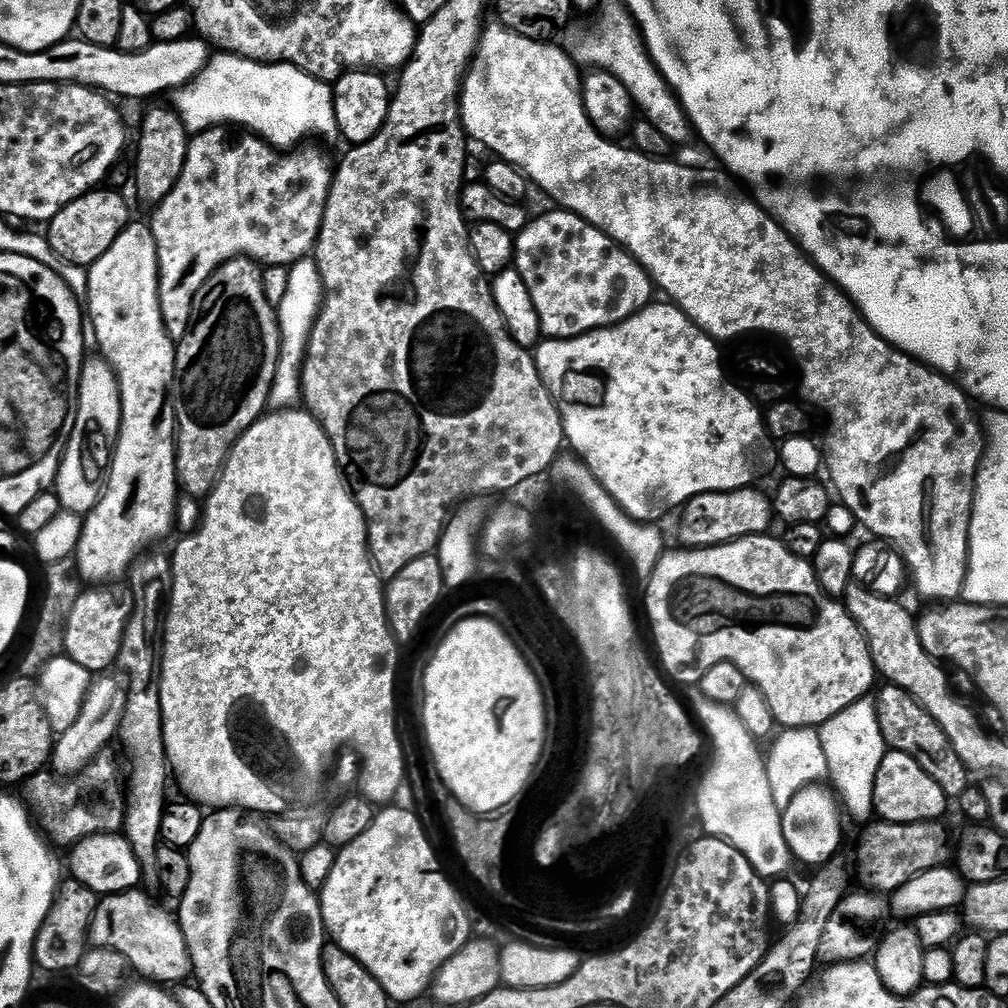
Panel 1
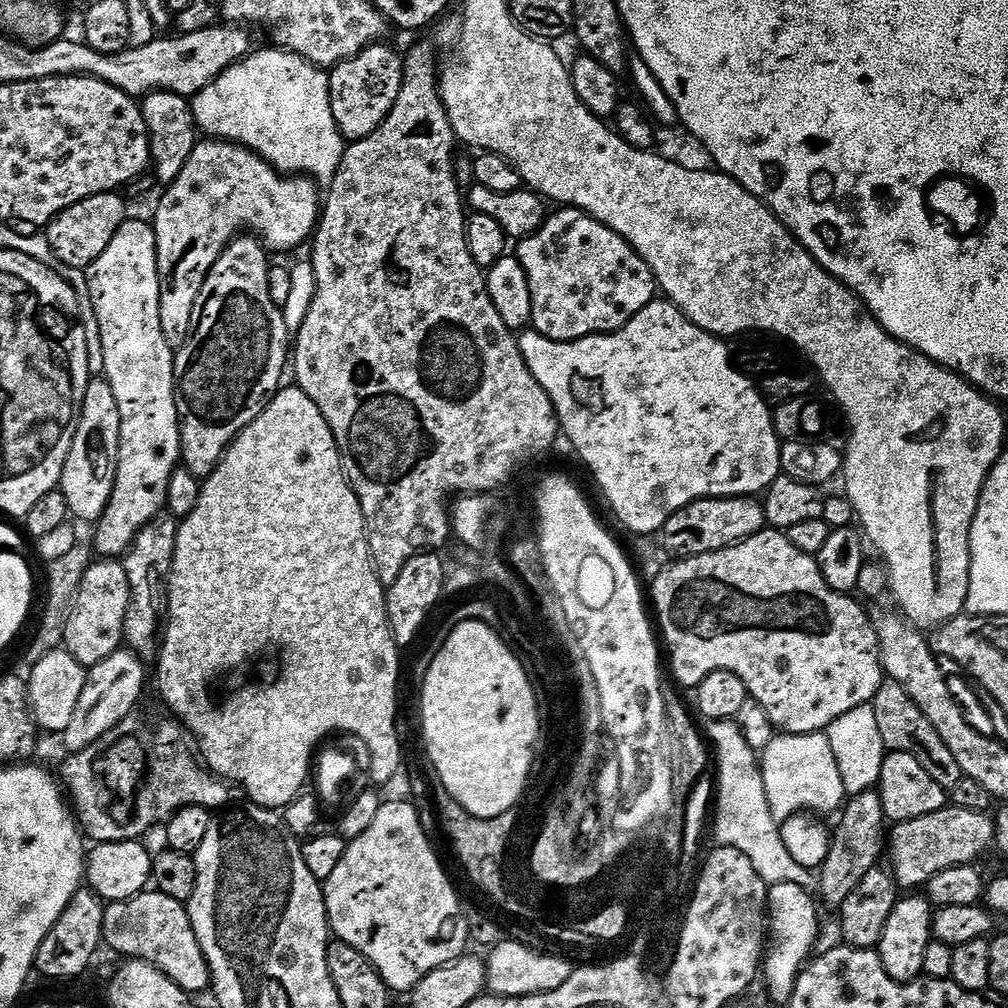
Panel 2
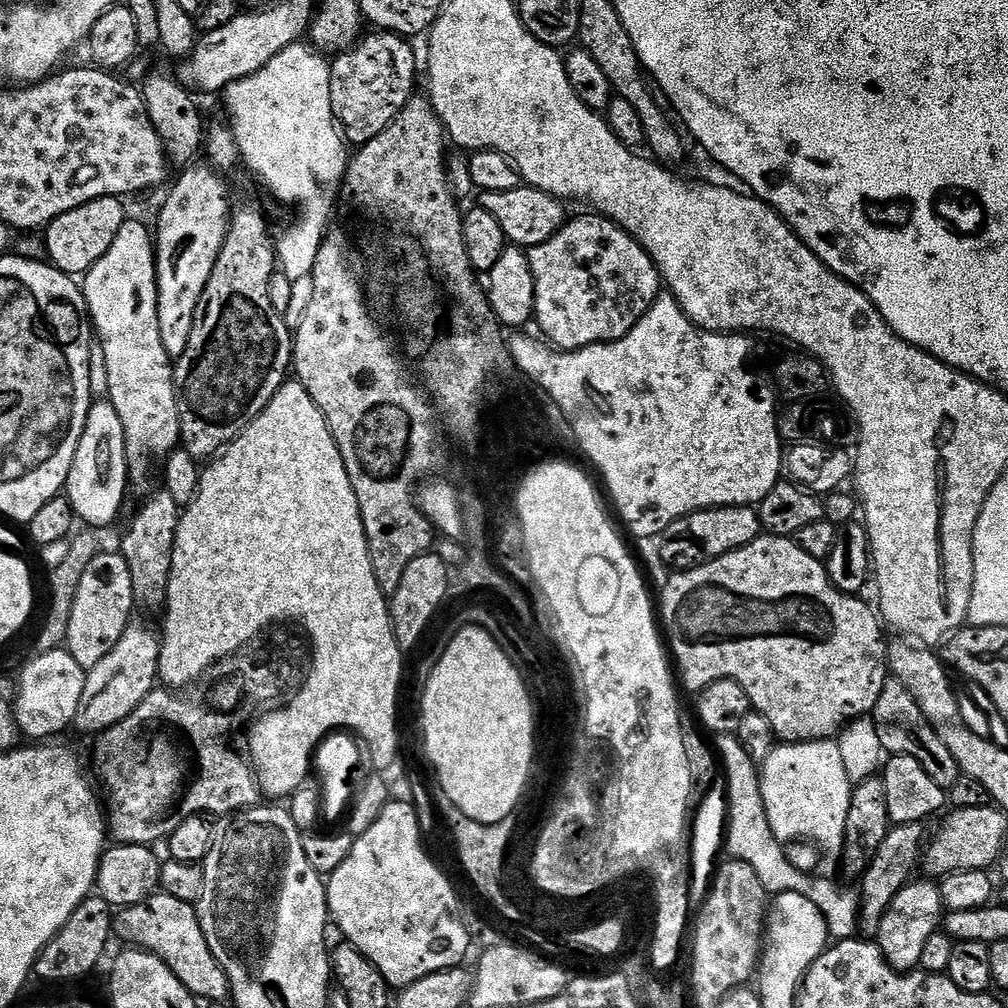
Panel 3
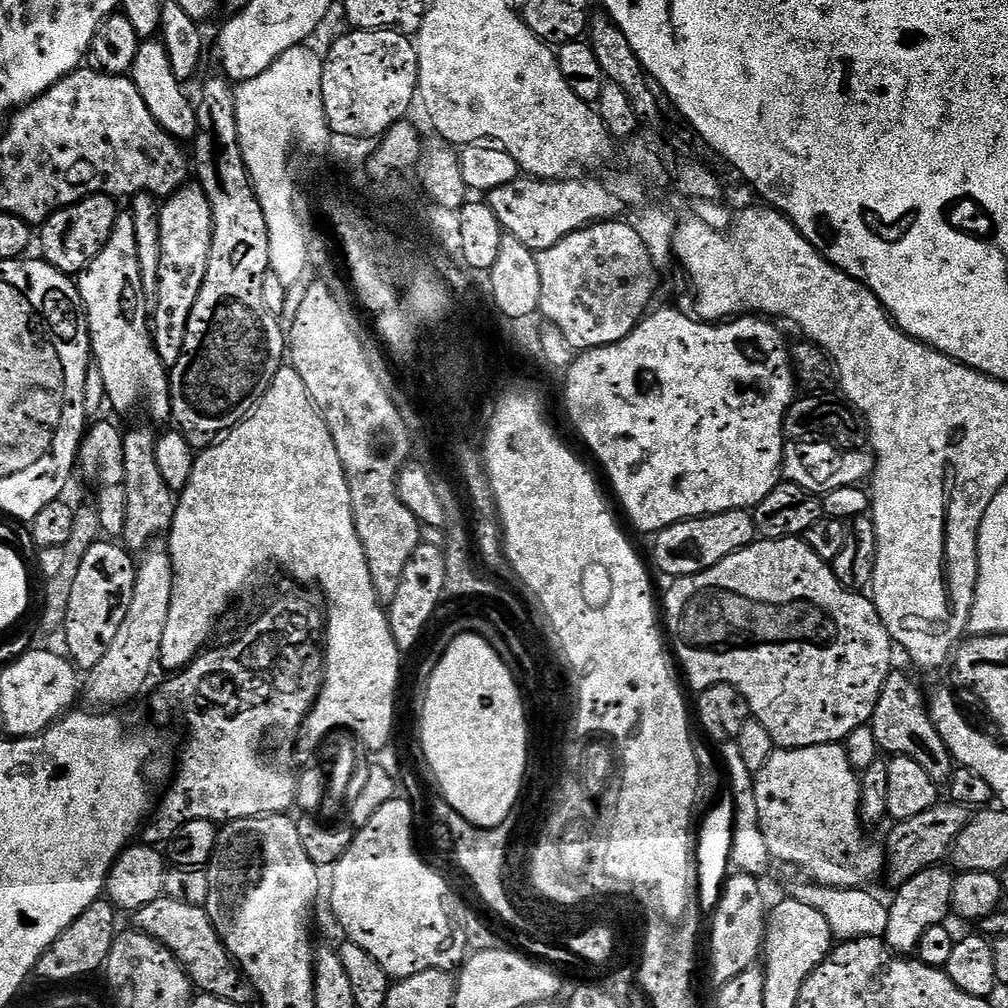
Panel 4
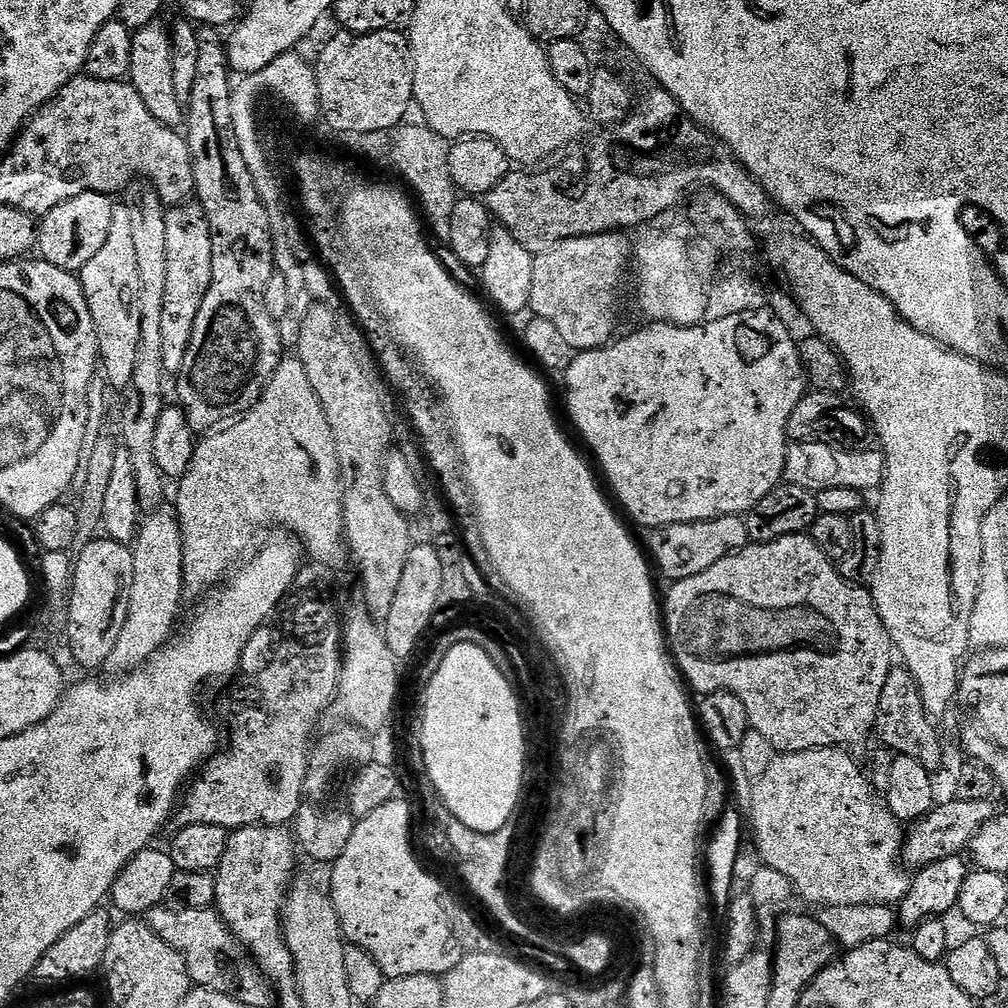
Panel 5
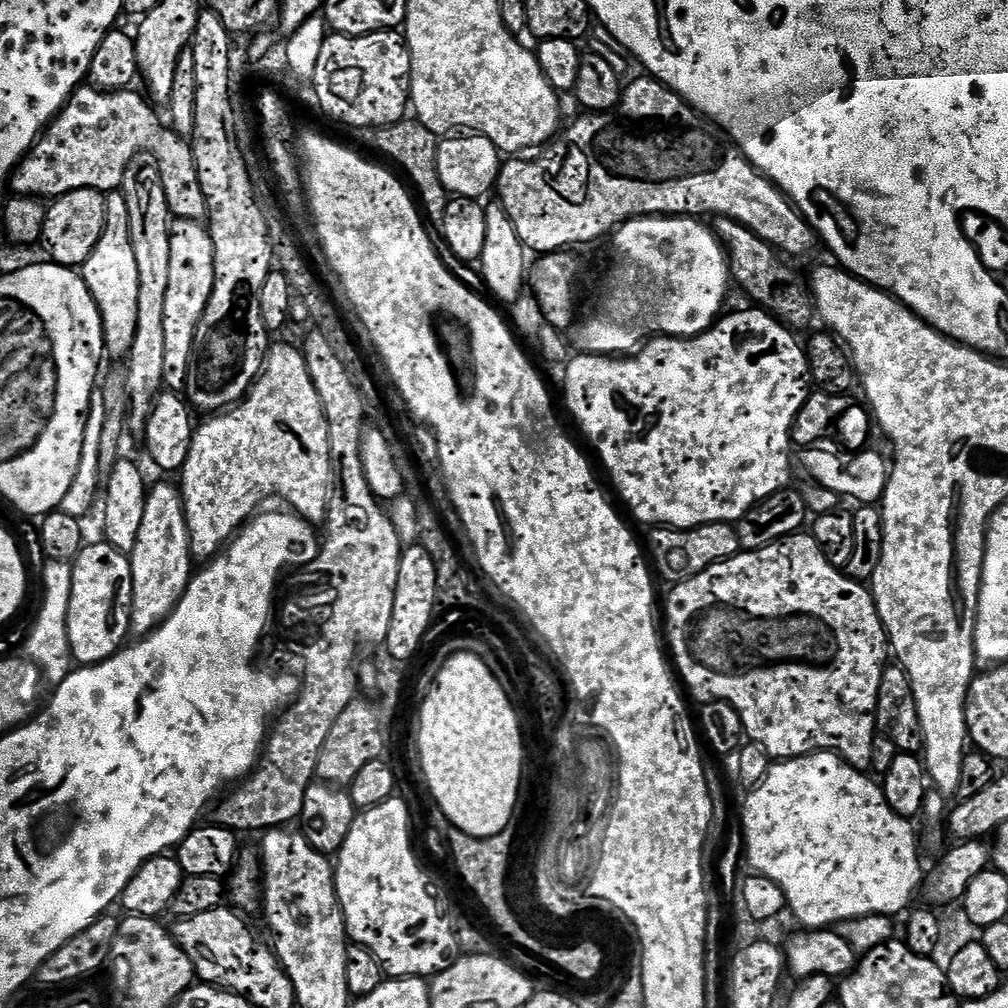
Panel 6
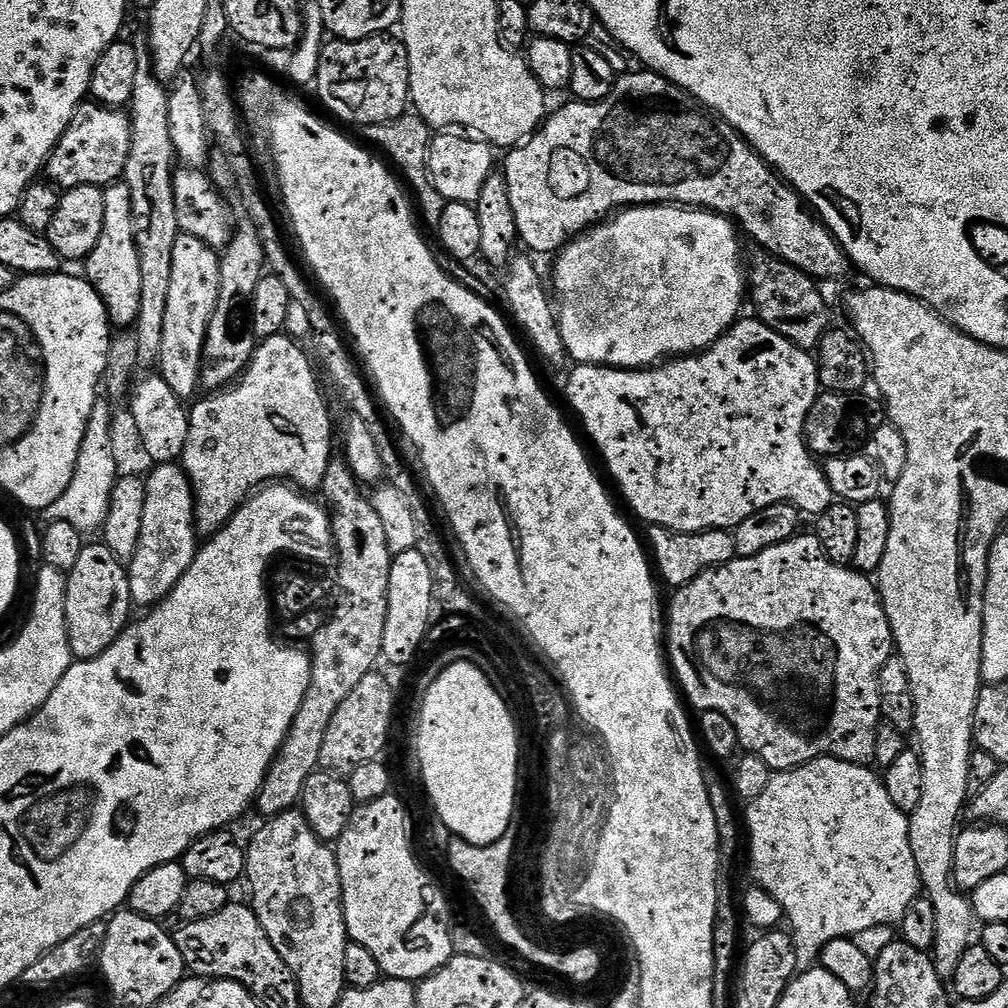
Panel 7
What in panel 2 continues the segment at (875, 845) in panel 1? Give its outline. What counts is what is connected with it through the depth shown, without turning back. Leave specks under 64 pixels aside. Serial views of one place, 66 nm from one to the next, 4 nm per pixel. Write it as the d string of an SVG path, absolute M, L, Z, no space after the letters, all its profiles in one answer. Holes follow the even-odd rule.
M946 806L922 818L899 821L893 828L896 829L890 832L890 871L897 885L901 889L912 888L908 890L923 889L942 870L975 865L976 859L993 847L996 838L996 822L989 813L955 806Z

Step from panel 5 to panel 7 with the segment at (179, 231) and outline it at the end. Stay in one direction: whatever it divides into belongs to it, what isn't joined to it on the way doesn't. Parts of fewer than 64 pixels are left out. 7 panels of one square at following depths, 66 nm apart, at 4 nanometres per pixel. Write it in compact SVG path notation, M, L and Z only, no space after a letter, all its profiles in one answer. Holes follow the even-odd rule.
M181 234L174 242L174 267L170 277L170 295L166 301L166 323L162 329L158 375L185 402L191 401L200 388L202 350L210 318L218 302L219 289L220 256L217 249L206 246L202 238Z

